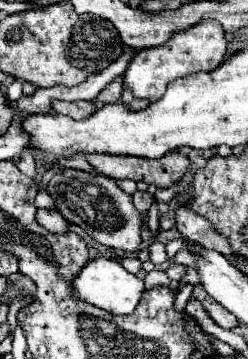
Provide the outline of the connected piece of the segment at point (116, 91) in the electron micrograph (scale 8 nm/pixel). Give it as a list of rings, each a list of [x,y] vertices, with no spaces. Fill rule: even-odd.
[[[117,76],[105,90],[101,90],[101,94],[97,96],[97,104],[119,102],[119,98],[121,98],[121,76]]]

